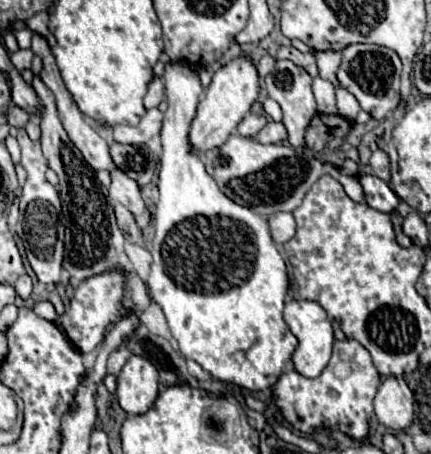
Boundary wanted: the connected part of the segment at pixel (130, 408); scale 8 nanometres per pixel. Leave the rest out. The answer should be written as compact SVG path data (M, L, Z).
M131 355L117 377L117 401L125 413L147 413L159 395L159 373L143 357Z

